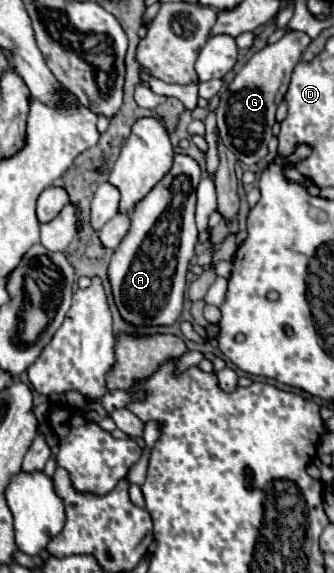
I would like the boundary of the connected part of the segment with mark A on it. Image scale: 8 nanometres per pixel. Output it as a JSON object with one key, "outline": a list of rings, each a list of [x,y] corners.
{"outline":[[[175,154],[171,170],[129,212],[131,230],[111,258],[109,280],[121,316],[135,326],[173,324],[183,310],[185,274],[195,256],[199,234],[195,226],[195,190],[199,180],[199,164],[185,154]]]}

